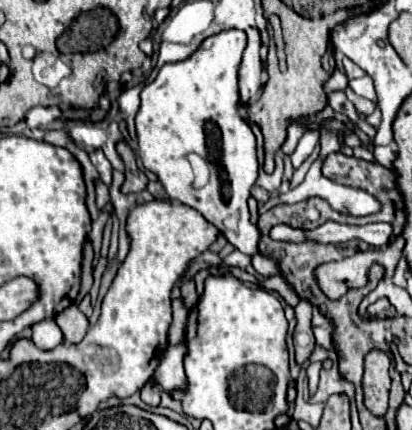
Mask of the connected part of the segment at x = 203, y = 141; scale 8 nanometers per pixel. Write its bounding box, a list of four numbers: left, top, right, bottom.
[135,29,261,255]

